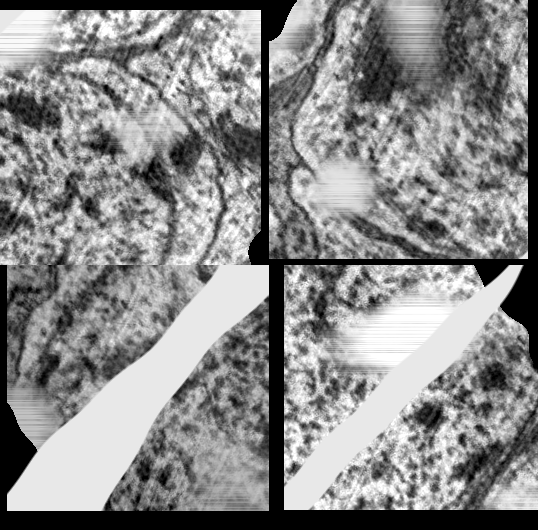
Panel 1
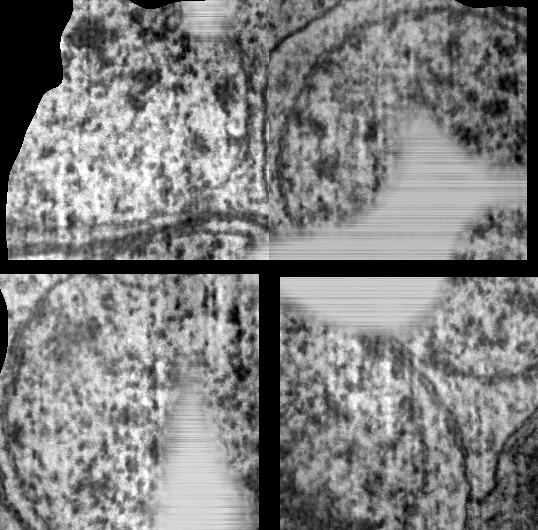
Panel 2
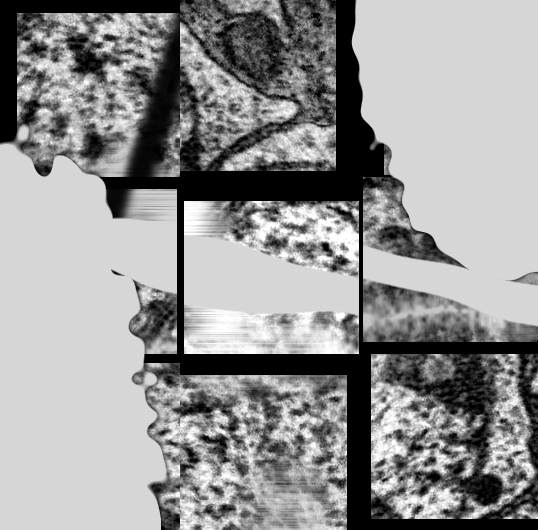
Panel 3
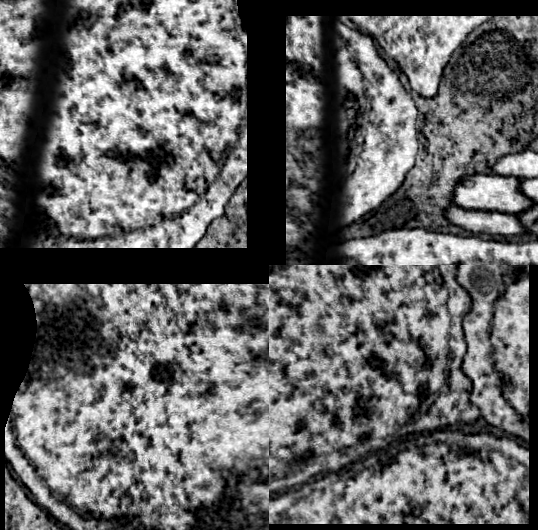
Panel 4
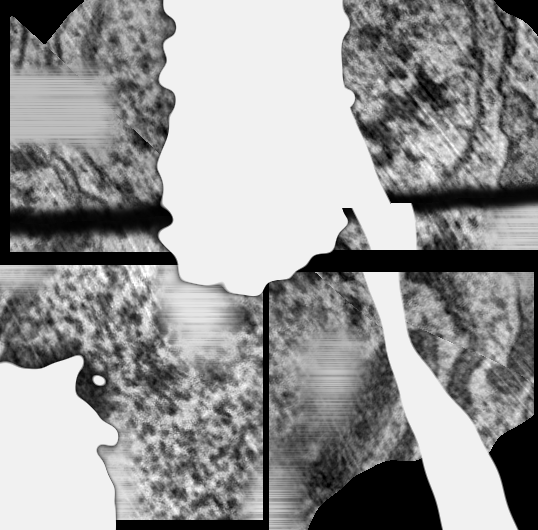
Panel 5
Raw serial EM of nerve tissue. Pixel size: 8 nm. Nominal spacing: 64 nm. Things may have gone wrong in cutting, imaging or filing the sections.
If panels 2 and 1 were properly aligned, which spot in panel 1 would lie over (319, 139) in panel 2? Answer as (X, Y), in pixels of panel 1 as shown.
(129, 171)

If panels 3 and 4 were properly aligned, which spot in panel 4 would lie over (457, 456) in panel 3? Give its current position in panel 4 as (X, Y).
(147, 517)

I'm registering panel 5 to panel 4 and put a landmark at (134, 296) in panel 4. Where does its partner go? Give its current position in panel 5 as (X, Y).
(98, 320)

